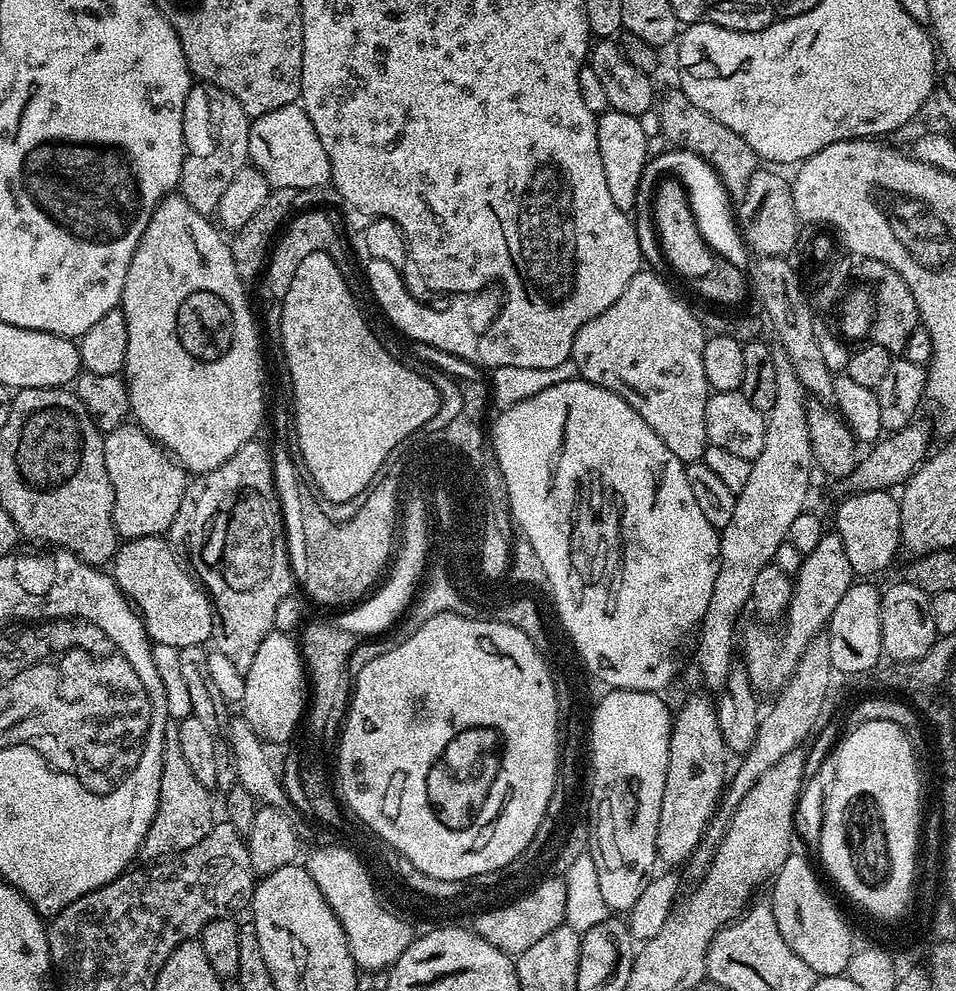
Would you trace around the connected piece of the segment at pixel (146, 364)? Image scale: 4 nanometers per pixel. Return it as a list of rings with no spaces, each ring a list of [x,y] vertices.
[[[169,194],[165,196],[162,200],[157,203],[157,206],[154,211],[152,211],[152,217],[150,222],[146,226],[146,230],[142,234],[142,238],[138,242],[138,246],[134,250],[134,254],[130,258],[130,266],[128,267],[128,273],[126,274],[126,282],[124,283],[124,295],[122,297],[122,311],[124,317],[126,318],[126,326],[128,327],[128,341],[126,342],[126,362],[124,363],[123,375],[126,377],[126,383],[128,386],[128,406],[131,412],[131,415],[134,417],[135,423],[139,427],[143,428],[153,440],[164,445],[165,449],[189,473],[199,474],[202,472],[209,472],[214,470],[218,466],[222,466],[222,462],[226,462],[233,454],[239,450],[243,444],[249,443],[253,439],[252,436],[260,428],[260,423],[264,420],[264,360],[260,357],[260,336],[256,333],[256,324],[252,321],[252,312],[248,309],[248,296],[246,293],[246,286],[238,278],[238,270],[234,266],[232,261],[232,249],[230,247],[229,241],[227,239],[223,240],[222,237],[216,233],[217,225],[213,223],[209,217],[198,214],[198,210],[194,210],[194,206],[190,206],[190,202],[186,202],[184,197],[179,194]]]

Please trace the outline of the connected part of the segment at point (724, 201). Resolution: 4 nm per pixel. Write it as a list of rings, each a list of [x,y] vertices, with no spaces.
[[[669,150],[660,155],[660,157],[649,161],[647,167],[644,168],[642,182],[639,183],[639,194],[634,209],[635,223],[640,226],[651,223],[652,191],[657,183],[661,181],[662,175],[660,176],[660,172],[668,172],[664,174],[674,173],[675,177],[686,188],[696,225],[713,253],[716,253],[723,261],[740,269],[745,269],[747,267],[746,254],[748,255],[748,250],[739,232],[735,217],[733,213],[732,216],[730,214],[730,206],[728,204],[730,203],[729,194],[711,165],[693,152],[687,150]]]

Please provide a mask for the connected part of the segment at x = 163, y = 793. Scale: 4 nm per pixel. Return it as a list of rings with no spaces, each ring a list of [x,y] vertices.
[[[178,727],[165,728],[158,806],[150,822],[150,830],[146,834],[142,849],[145,861],[156,862],[161,858],[174,856],[177,852],[185,852],[198,842],[202,842],[202,838],[206,838],[214,823],[212,800],[208,795],[210,789],[202,786],[198,778],[194,778],[194,770],[190,770],[190,762],[186,762],[182,754],[182,746],[178,742]]]

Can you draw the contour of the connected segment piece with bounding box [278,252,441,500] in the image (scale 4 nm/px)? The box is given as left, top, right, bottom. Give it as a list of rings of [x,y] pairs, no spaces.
[[[327,252],[312,253],[303,258],[301,266],[295,271],[290,290],[287,290],[283,298],[280,322],[281,330],[278,340],[279,343],[284,343],[284,360],[288,363],[288,376],[292,379],[290,395],[294,401],[295,440],[304,440],[304,445],[299,448],[299,459],[303,464],[312,464],[312,472],[316,472],[316,480],[320,480],[320,484],[324,484],[324,492],[328,492],[328,496],[336,496],[336,500],[344,500],[344,496],[352,496],[352,492],[356,492],[356,488],[360,488],[360,484],[364,484],[364,480],[375,481],[377,479],[378,473],[385,467],[389,457],[399,449],[400,443],[407,440],[413,432],[418,431],[433,416],[441,398],[437,396],[435,386],[426,377],[420,377],[413,370],[402,366],[402,363],[390,358],[374,335],[370,334],[366,322],[363,321],[363,314],[360,312],[359,306],[355,304],[355,298],[351,296],[346,282],[343,281],[343,272],[338,270],[334,260]]]

